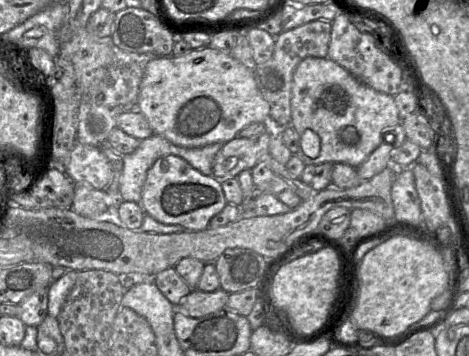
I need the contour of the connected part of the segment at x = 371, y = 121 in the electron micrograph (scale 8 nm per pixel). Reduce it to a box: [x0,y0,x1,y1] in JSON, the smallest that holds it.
[290,57,402,168]

